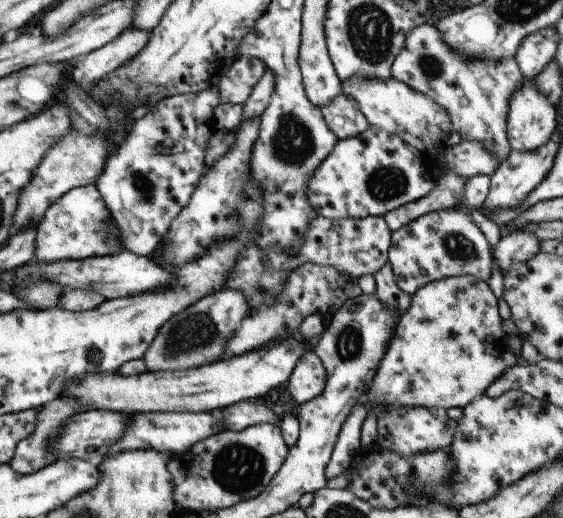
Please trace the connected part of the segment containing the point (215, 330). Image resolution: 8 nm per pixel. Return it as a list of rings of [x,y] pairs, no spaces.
[[[222,288],[208,297],[199,299],[193,306],[172,316],[160,327],[147,351],[143,353],[145,371],[154,373],[183,370],[216,361],[222,353],[220,349],[227,337],[240,325],[241,319],[248,311],[248,302],[238,288]]]

